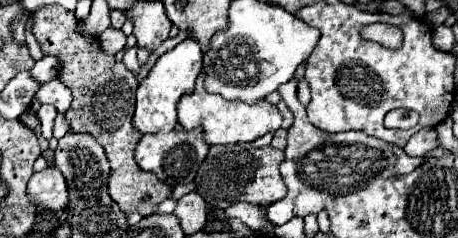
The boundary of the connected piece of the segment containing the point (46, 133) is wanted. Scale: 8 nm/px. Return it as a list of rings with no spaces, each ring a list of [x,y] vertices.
[[[41,105],[41,109],[37,111],[37,117],[41,121],[41,133],[45,139],[53,137],[53,119],[57,115],[57,109],[51,105]]]

